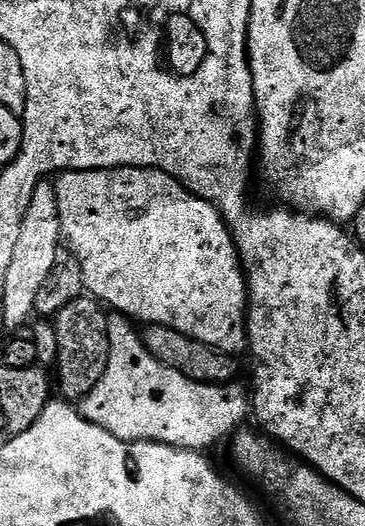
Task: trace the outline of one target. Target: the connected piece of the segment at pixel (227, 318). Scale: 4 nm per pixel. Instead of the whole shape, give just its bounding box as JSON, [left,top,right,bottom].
[54,168,246,346]

